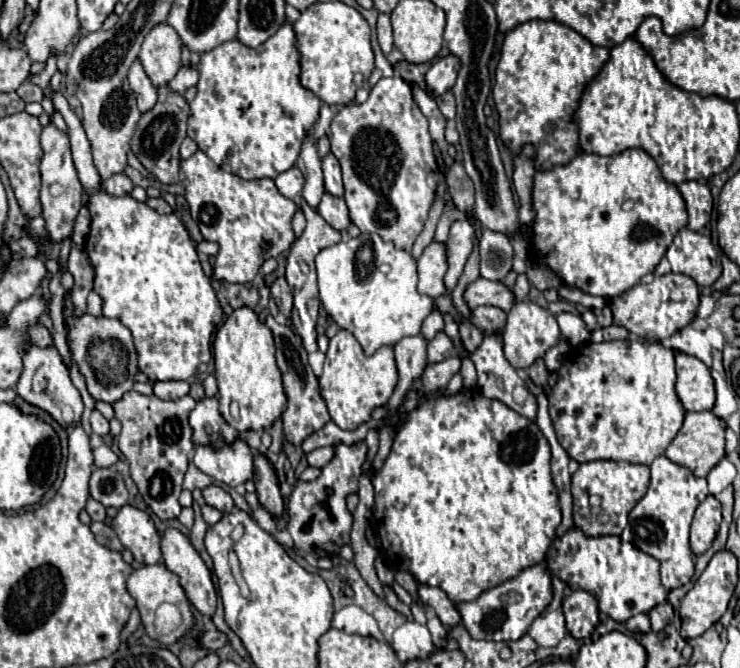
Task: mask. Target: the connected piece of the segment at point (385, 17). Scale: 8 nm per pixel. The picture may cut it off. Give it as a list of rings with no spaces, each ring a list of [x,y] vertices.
[[[380,14],[378,16],[378,42],[384,54],[392,50],[392,26],[390,26],[390,14]]]

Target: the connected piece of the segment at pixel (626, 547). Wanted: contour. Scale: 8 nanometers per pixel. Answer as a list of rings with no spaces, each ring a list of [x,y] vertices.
[[[570,528],[552,540],[546,566],[564,584],[592,592],[598,598],[600,612],[616,622],[626,622],[630,616],[666,602],[666,590],[658,576],[658,560],[640,552],[630,542],[620,540],[620,536],[586,536],[580,528]]]

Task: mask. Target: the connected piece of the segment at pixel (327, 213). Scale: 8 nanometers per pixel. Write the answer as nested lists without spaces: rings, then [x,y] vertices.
[[[324,194],[320,206],[318,206],[318,214],[334,228],[338,230],[340,234],[348,234],[348,228],[352,224],[350,220],[350,214],[348,214],[348,208],[346,208],[346,202],[344,200],[338,200],[330,194]]]

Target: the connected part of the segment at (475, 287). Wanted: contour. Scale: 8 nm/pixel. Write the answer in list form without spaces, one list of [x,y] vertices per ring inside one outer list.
[[[478,278],[474,280],[464,294],[468,306],[474,310],[476,306],[488,304],[488,306],[502,306],[504,312],[510,312],[510,308],[518,302],[514,296],[514,290],[508,288],[504,282],[498,280],[486,280]]]

